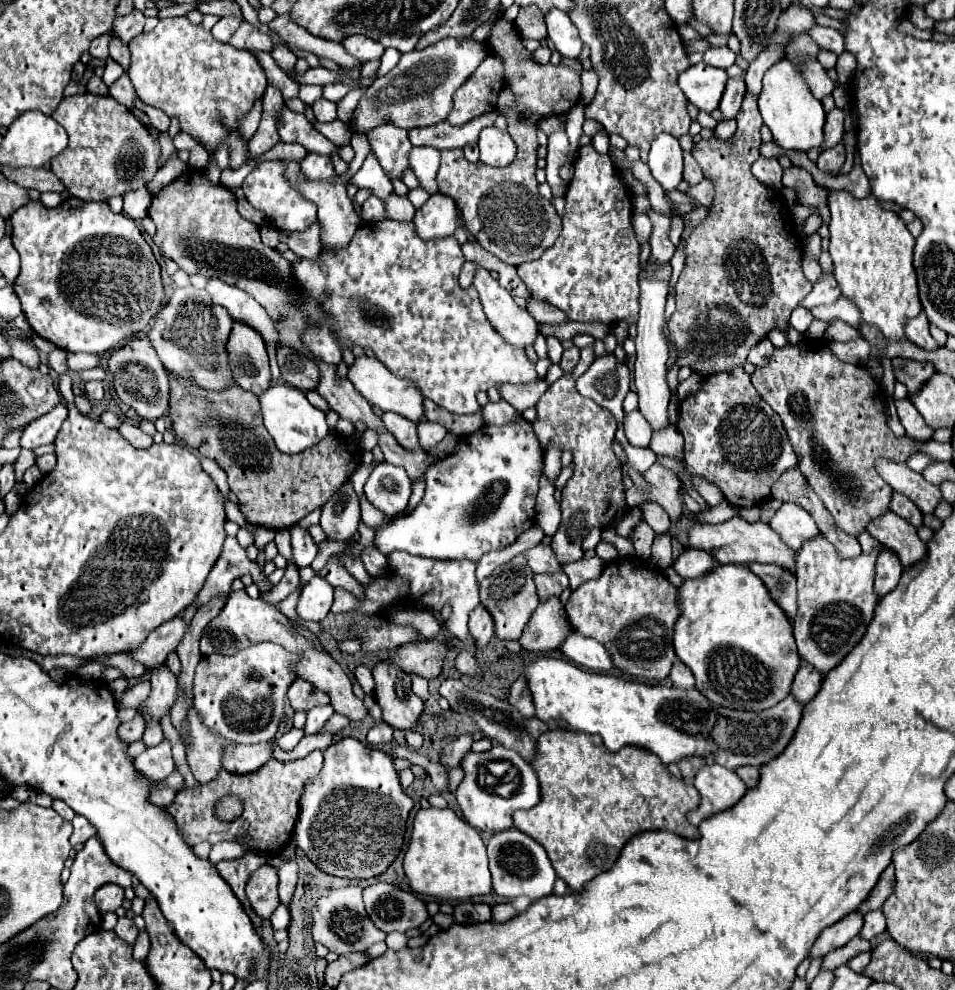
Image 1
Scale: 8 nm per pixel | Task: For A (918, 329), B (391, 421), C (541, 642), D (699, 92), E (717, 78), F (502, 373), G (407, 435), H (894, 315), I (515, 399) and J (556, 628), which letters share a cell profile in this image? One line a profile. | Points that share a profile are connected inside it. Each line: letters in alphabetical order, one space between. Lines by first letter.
A
B G
C J
D E
F
H
I

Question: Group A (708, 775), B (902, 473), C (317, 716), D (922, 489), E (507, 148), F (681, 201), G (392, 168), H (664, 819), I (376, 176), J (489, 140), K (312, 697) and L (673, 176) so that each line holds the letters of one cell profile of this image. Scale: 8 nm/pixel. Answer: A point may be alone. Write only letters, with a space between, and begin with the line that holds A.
A
B D
C
E J
F
G
H
I
K
L

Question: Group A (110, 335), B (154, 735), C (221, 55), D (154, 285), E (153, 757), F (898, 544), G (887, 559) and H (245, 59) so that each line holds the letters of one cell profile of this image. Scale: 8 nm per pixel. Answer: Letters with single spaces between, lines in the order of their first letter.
A D
B
C H
E
F
G

